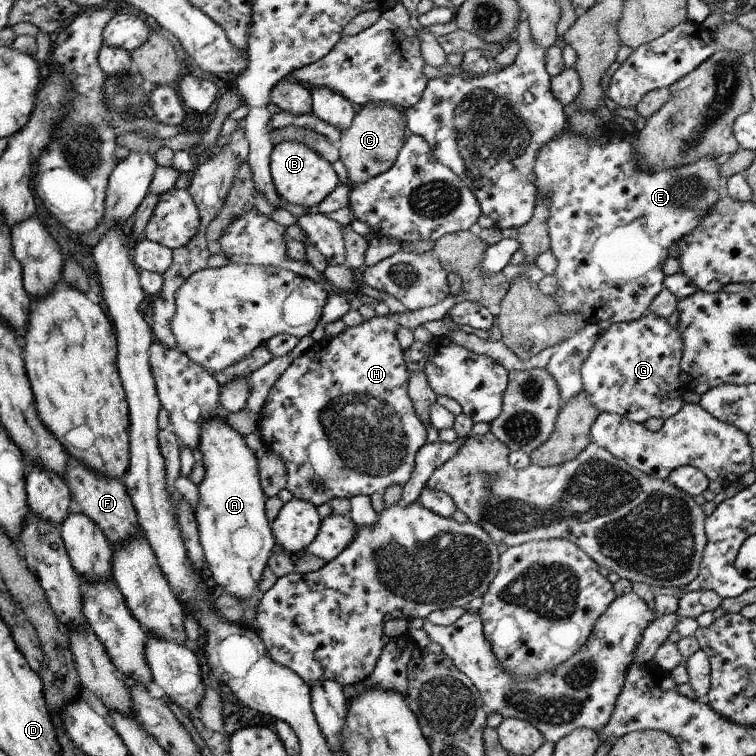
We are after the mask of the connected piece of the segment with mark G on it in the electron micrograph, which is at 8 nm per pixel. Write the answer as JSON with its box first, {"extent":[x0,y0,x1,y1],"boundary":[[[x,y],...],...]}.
{"extent":[582,312,687,424],"boundary":[[[647,312],[638,320],[611,324],[599,336],[582,365],[582,391],[587,392],[591,403],[600,412],[625,416],[629,421],[640,424],[652,417],[669,419],[684,406],[682,396],[687,387],[680,383],[679,378],[683,346],[679,330],[672,328],[664,317],[654,313]]]}

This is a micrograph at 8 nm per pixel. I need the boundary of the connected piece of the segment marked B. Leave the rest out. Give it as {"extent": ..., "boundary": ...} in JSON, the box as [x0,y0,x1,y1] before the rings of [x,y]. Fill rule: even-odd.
{"extent":[270,141,341,209],"boundary":[[[282,141],[270,155],[272,182],[283,201],[306,209],[318,208],[319,204],[341,184],[332,164],[310,147],[296,141]]]}

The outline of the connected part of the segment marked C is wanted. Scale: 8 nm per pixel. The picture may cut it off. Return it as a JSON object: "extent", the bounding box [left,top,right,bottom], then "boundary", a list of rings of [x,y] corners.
{"extent":[336,103,408,185],"boundary":[[[368,103],[358,111],[350,128],[336,141],[340,158],[348,169],[351,185],[364,184],[367,180],[386,172],[394,164],[408,137],[404,110],[390,103]]]}

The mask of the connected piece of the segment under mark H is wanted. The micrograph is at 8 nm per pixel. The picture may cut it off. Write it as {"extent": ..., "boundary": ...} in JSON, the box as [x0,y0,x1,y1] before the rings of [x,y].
{"extent":[259,295,460,507],"boundary":[[[448,295],[446,300],[439,302],[431,307],[426,307],[417,311],[408,311],[403,314],[388,314],[383,317],[372,317],[370,320],[364,320],[362,324],[357,327],[348,327],[346,331],[334,336],[334,338],[323,337],[318,341],[314,341],[302,356],[295,358],[290,363],[290,366],[278,377],[276,384],[270,389],[268,400],[264,408],[262,408],[259,417],[259,431],[263,438],[264,446],[270,448],[275,452],[287,468],[287,485],[286,489],[290,490],[294,499],[302,499],[303,501],[313,504],[315,507],[321,504],[328,504],[329,500],[333,498],[351,499],[356,495],[368,495],[375,492],[383,493],[388,486],[392,484],[400,484],[404,486],[411,477],[415,466],[416,453],[422,446],[426,444],[426,426],[418,418],[417,412],[414,408],[414,403],[407,391],[408,373],[406,362],[404,361],[401,344],[397,339],[397,328],[406,327],[410,330],[415,330],[418,326],[431,320],[444,319],[447,312],[460,300],[457,295],[453,297]]]}

